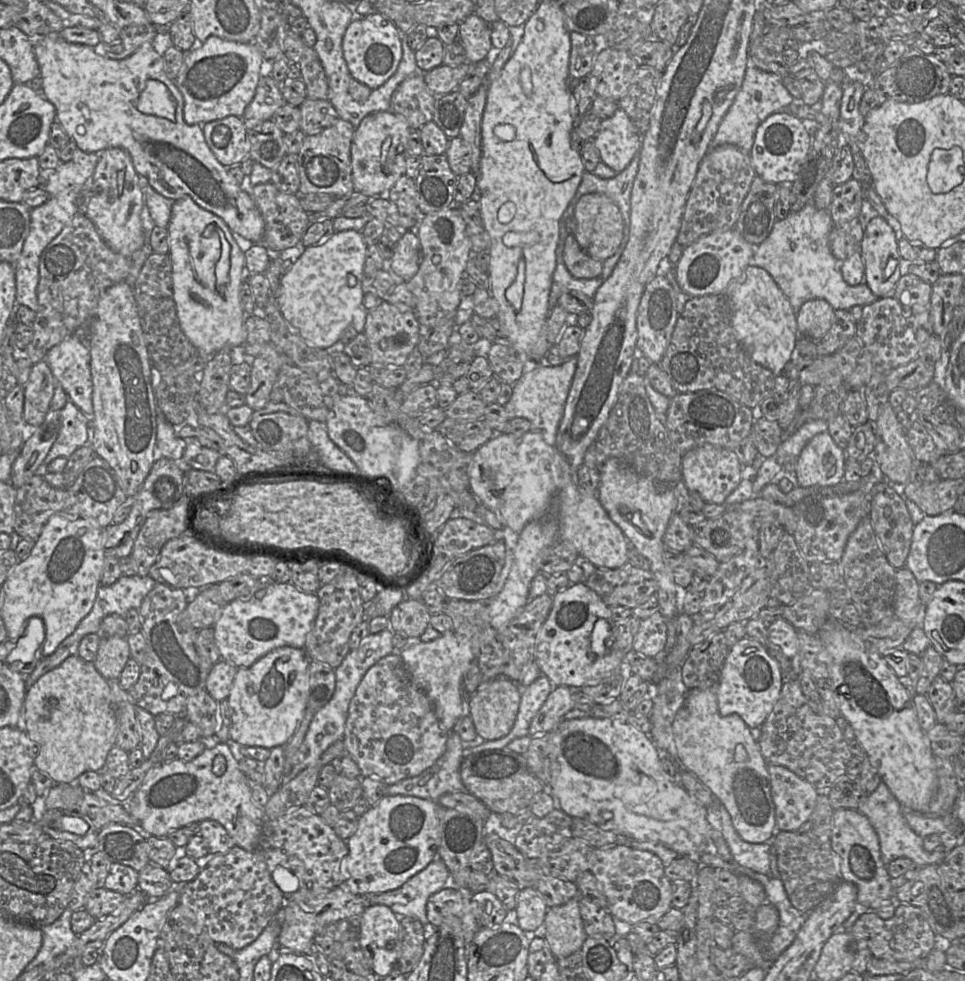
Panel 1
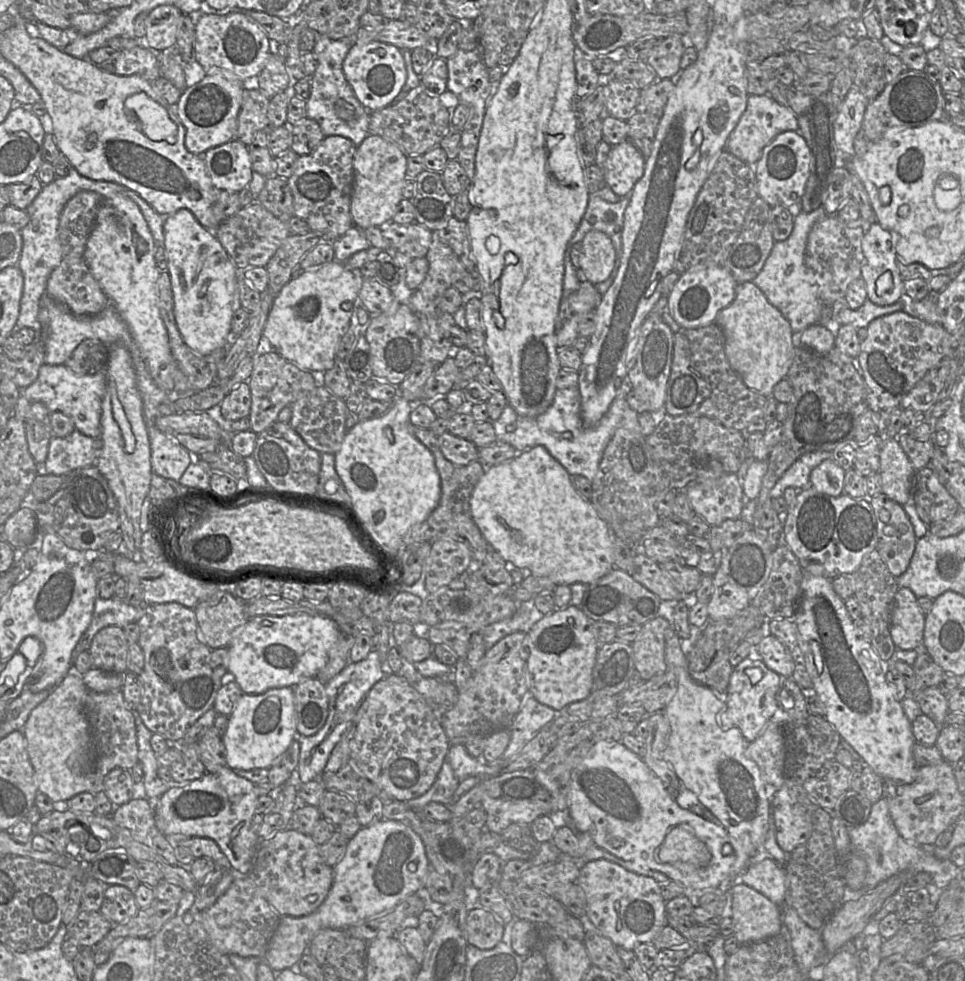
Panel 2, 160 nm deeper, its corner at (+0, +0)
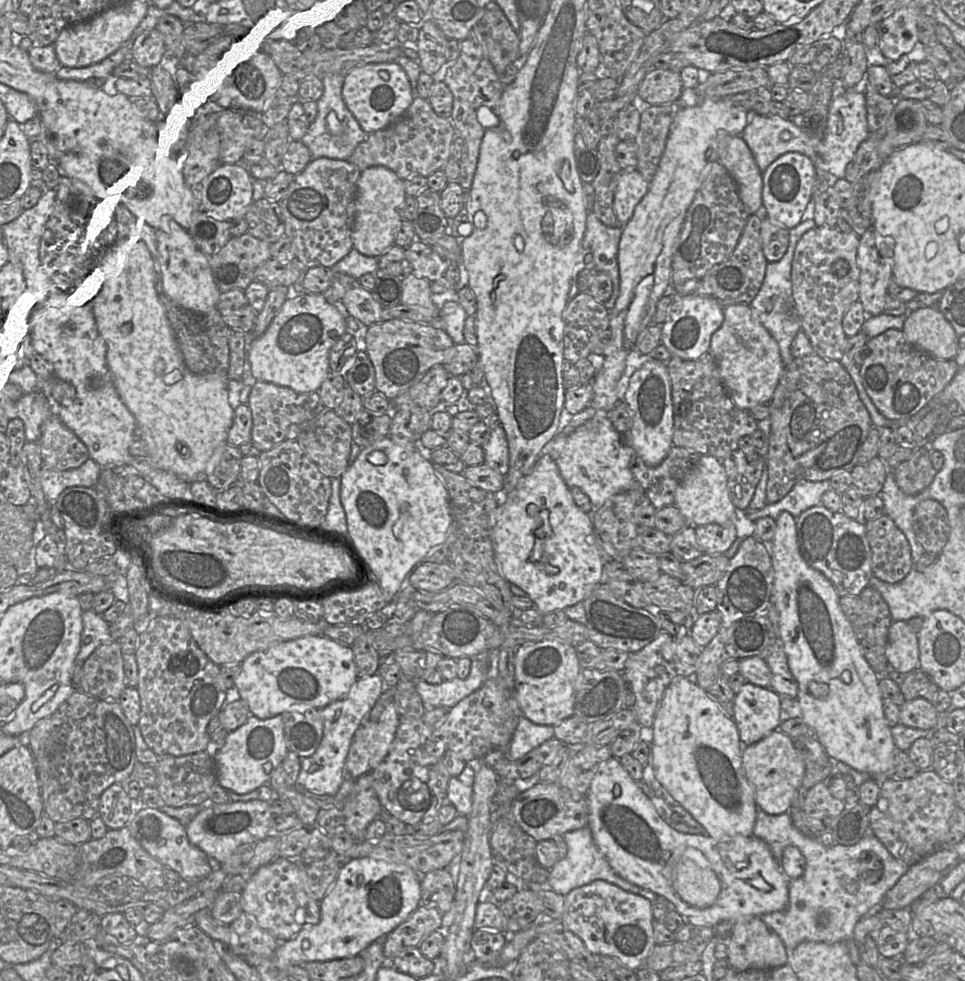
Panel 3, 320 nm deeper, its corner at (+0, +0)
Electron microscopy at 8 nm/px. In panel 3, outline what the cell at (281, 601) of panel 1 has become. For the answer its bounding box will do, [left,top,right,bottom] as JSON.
[235,635,357,719]

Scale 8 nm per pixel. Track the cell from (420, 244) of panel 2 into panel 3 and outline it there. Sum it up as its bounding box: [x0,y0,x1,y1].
[404,240,445,283]

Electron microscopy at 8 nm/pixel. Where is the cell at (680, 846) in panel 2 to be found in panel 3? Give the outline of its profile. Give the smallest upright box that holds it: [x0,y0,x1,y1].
[673,855,720,909]

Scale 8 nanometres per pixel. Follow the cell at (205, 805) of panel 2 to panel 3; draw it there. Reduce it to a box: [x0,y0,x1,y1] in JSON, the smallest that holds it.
[185,799,272,879]

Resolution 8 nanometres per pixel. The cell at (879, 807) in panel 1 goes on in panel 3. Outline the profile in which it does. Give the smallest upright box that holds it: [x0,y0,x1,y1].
[753,810,909,965]

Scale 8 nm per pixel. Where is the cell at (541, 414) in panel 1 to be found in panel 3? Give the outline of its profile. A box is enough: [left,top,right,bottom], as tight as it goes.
[541,411,639,511]

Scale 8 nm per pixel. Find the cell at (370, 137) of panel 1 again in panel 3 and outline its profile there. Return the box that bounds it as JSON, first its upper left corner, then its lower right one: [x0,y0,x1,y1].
[352,166,405,258]

